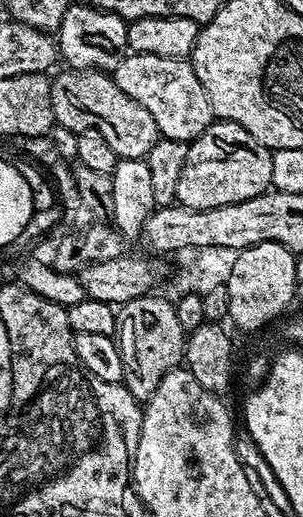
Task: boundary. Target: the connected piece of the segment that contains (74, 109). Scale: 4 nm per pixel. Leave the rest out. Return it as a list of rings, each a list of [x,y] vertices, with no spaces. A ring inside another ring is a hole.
[[[69,68],[63,71],[63,74],[53,75],[50,84],[55,123],[75,132],[94,126],[96,132],[102,133],[108,139],[108,144],[112,144],[119,159],[145,159],[160,137],[156,120],[152,120],[148,108],[144,108],[144,104],[136,104],[136,100],[132,100],[128,92],[120,92],[109,73]]]

